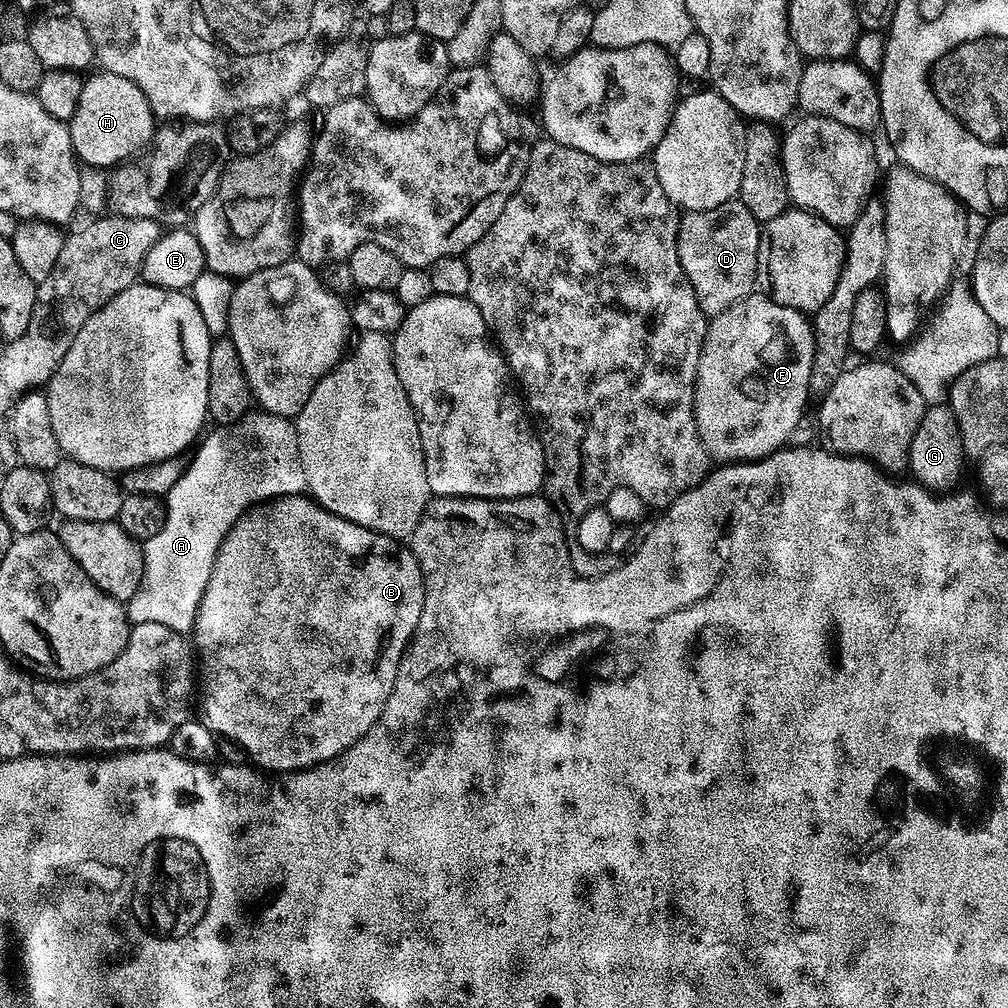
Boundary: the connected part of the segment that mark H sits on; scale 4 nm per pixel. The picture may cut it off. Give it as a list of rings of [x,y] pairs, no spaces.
[[[96,71],[84,81],[78,110],[74,112],[74,118],[67,121],[68,133],[73,150],[87,167],[112,170],[139,157],[151,145],[158,120],[152,114],[146,94],[142,94],[130,78],[122,78],[122,74],[113,72]]]

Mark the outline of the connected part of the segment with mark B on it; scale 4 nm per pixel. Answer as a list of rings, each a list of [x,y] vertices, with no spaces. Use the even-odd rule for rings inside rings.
[[[308,494],[299,496],[280,496],[276,500],[270,500],[263,504],[258,504],[245,512],[244,516],[226,534],[218,554],[214,558],[214,570],[210,574],[210,582],[206,584],[206,594],[202,594],[202,602],[199,606],[199,614],[196,619],[194,629],[194,648],[198,653],[198,719],[205,724],[217,737],[232,740],[244,752],[245,757],[255,767],[268,774],[279,774],[282,772],[298,772],[301,768],[312,768],[316,764],[321,764],[327,760],[334,760],[343,754],[354,742],[361,740],[364,735],[376,725],[390,694],[394,690],[394,682],[398,674],[400,660],[404,657],[404,652],[408,649],[408,644],[412,640],[414,630],[418,626],[418,618],[422,618],[422,602],[424,601],[424,575],[420,569],[418,558],[414,558],[411,547],[405,546],[399,540],[393,540],[391,536],[383,536],[366,526],[358,526],[330,510],[326,510]]]

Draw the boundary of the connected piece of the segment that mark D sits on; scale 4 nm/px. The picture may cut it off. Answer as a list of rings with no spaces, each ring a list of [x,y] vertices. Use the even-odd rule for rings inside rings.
[[[739,198],[726,202],[714,210],[684,212],[681,215],[678,230],[678,258],[682,262],[682,270],[686,278],[690,278],[690,286],[694,286],[694,294],[705,316],[714,317],[722,310],[734,306],[734,302],[753,295],[757,287],[756,263],[761,231],[761,221],[756,220],[754,214],[750,214],[750,210],[746,210],[746,206]]]

